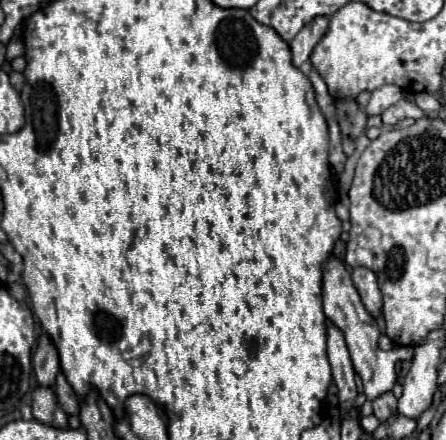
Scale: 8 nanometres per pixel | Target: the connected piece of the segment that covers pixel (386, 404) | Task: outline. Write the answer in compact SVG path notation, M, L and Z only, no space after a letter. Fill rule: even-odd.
M384 392L376 400L372 400L372 406L374 406L374 416L380 422L384 422L392 414L396 414L396 396L392 392Z

